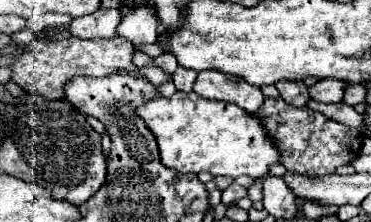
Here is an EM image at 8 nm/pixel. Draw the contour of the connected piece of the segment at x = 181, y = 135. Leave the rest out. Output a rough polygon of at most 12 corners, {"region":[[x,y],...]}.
{"region":[[196,92],[136,112],[162,164],[264,178],[280,162],[262,120]]}

